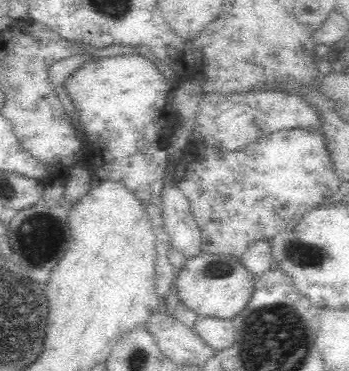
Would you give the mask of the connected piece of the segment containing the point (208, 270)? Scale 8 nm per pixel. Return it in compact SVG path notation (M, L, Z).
M211 254L178 260L173 297L181 299L195 313L217 318L235 318L252 300L255 274L244 265L242 257Z

